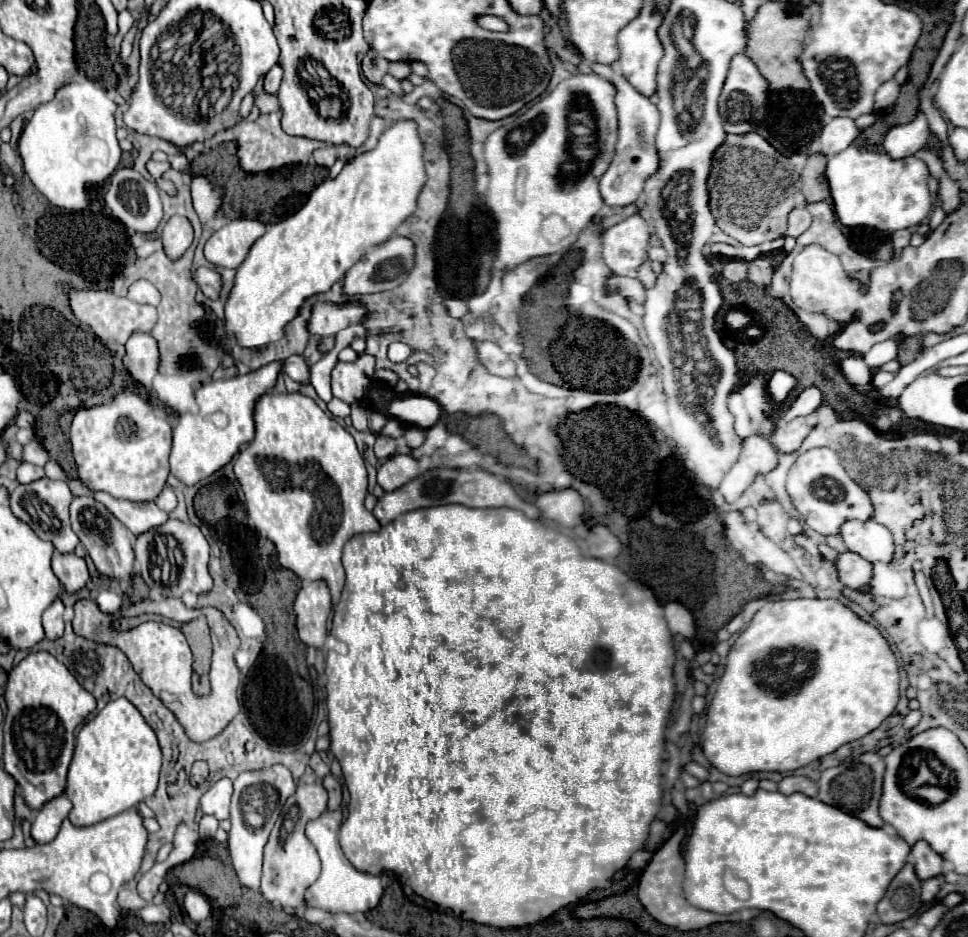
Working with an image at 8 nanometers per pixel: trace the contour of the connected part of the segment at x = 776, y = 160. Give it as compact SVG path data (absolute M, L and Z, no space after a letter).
M747 132L745 136L733 136L727 134L725 142L715 150L713 164L709 172L709 208L713 212L715 224L741 242L743 246L755 246L763 244L767 240L775 240L785 236L787 230L787 216L795 208L795 170L789 164L789 158L781 156L765 138L761 138L757 132Z

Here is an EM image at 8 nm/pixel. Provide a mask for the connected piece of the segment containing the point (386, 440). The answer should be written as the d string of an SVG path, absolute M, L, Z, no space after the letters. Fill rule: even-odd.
M377 436L377 442L375 442L375 456L379 460L385 460L389 456L395 454L395 440L389 438L389 436Z

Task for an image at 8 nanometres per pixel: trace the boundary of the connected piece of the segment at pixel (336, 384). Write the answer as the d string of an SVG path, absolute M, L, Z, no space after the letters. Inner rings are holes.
M369 354L357 356L355 362L337 362L331 372L333 396L345 400L347 404L357 402L369 385L375 373L375 358Z

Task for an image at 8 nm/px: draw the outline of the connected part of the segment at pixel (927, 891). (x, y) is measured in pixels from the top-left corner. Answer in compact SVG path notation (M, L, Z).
M929 878L929 880L923 880L923 892L921 892L921 898L923 902L931 902L937 892L939 892L939 878Z

